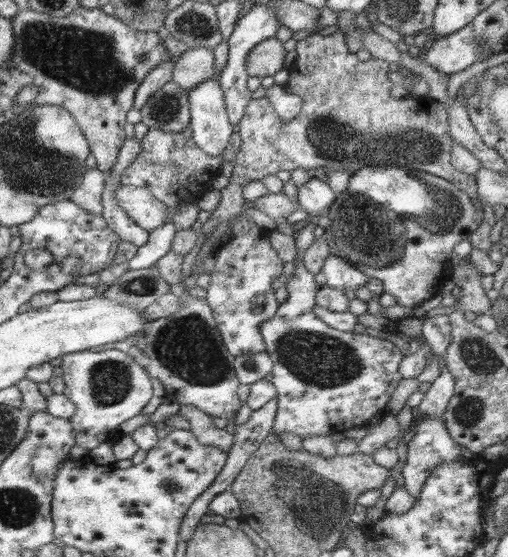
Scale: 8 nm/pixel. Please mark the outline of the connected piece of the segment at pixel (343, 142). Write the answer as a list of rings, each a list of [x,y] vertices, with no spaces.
[[[332,28],[323,33],[317,31],[307,37],[297,40],[294,48],[297,55],[292,63],[288,80],[282,85],[285,93],[301,94],[303,105],[299,114],[289,121],[281,123],[273,111],[273,106],[267,96],[252,99],[245,106],[243,116],[239,121],[241,145],[233,161],[233,171],[227,185],[219,191],[220,201],[207,221],[202,223],[204,239],[209,239],[213,227],[221,221],[231,220],[235,215],[244,211],[241,192],[252,181],[261,180],[265,176],[273,176],[278,171],[291,172],[293,169],[305,170],[326,167],[333,171],[347,171],[349,175],[359,171],[361,167],[403,167],[413,173],[430,173],[453,184],[460,191],[465,191],[471,201],[479,200],[474,175],[465,175],[450,165],[450,151],[453,139],[449,136],[447,124],[447,110],[434,99],[422,97],[392,97],[389,94],[392,83],[387,76],[388,61],[370,57],[367,61],[360,61],[355,53],[349,52],[345,43],[345,36],[340,29]]]

